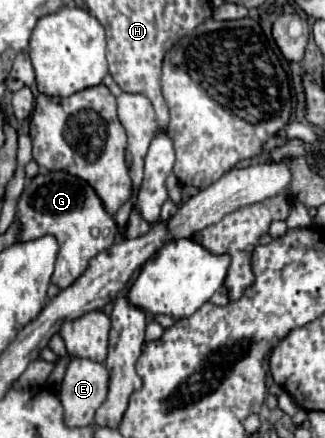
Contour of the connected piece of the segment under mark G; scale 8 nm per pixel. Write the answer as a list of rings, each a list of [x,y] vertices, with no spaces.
[[[66,171],[56,173],[38,173],[28,179],[20,199],[18,199],[18,215],[16,221],[20,225],[18,241],[34,241],[44,235],[54,235],[58,239],[60,251],[56,257],[56,267],[52,275],[52,283],[60,289],[70,287],[86,269],[92,257],[100,251],[108,249],[116,241],[116,223],[104,211],[102,201],[94,193],[94,189]]]

